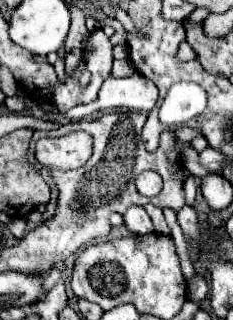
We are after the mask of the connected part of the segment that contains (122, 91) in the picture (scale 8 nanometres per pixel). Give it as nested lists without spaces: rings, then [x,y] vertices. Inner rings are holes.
[[[133,73],[131,77],[125,79],[105,79],[99,93],[97,101],[83,105],[85,115],[91,115],[95,111],[105,111],[113,107],[125,107],[131,111],[151,111],[157,103],[157,87],[153,85],[151,91],[151,81],[145,79],[141,73]],[[153,97],[153,103],[147,103],[147,99]]]

